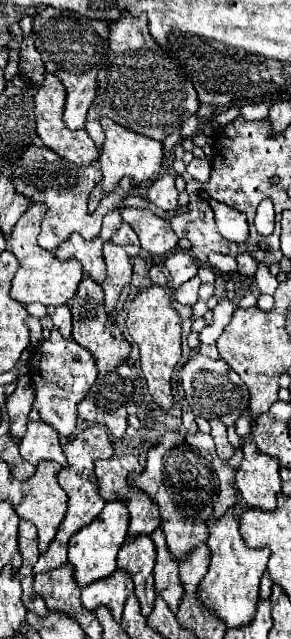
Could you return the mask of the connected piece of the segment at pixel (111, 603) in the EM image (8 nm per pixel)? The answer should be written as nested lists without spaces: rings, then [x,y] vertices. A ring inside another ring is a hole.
[[[117,569],[109,579],[101,579],[97,583],[91,583],[89,587],[83,587],[81,601],[89,611],[95,611],[99,605],[107,605],[113,617],[119,621],[123,613],[123,603],[131,593],[133,581],[129,579],[129,573]]]

